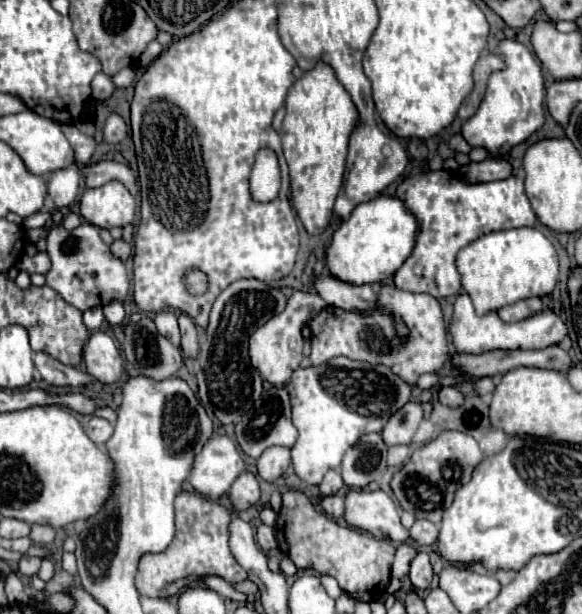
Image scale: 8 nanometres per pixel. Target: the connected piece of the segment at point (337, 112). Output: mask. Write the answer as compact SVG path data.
M317 64L313 70L305 72L303 78L299 78L285 100L285 120L281 130L283 140L283 154L289 166L291 176L291 194L293 194L293 206L309 234L321 234L333 216L335 198L339 194L339 188L343 184L343 168L345 168L345 156L347 156L347 142L349 134L353 132L357 124L357 108L351 102L351 96L343 88L343 84L335 78L335 72L327 64Z

